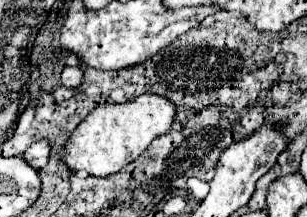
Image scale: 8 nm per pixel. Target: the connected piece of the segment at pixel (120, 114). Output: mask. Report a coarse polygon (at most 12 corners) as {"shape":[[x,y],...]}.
{"shape":[[158,94],[98,106],[62,160],[110,176],[168,132],[176,106]]}

